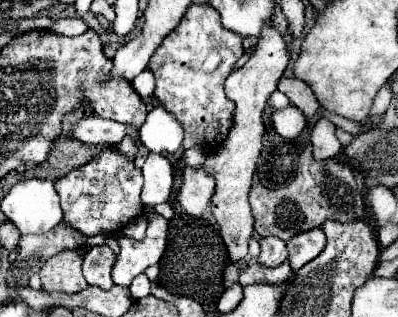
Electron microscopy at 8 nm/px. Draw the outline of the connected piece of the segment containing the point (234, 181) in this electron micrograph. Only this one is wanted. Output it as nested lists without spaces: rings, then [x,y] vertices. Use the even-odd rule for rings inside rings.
[[[266,22],[262,26],[262,36],[258,36],[258,44],[250,60],[242,68],[232,70],[224,84],[226,96],[236,104],[234,126],[226,142],[222,144],[222,148],[216,150],[214,154],[208,154],[204,162],[204,170],[208,176],[216,180],[216,192],[212,196],[212,214],[220,226],[220,236],[228,248],[232,262],[238,262],[248,254],[248,240],[254,232],[254,216],[248,204],[248,192],[250,192],[256,162],[262,150],[262,144],[260,144],[260,138],[264,132],[262,110],[266,106],[268,96],[276,90],[276,84],[282,78],[288,62],[290,62],[290,50],[284,36],[274,28],[272,22]]]

